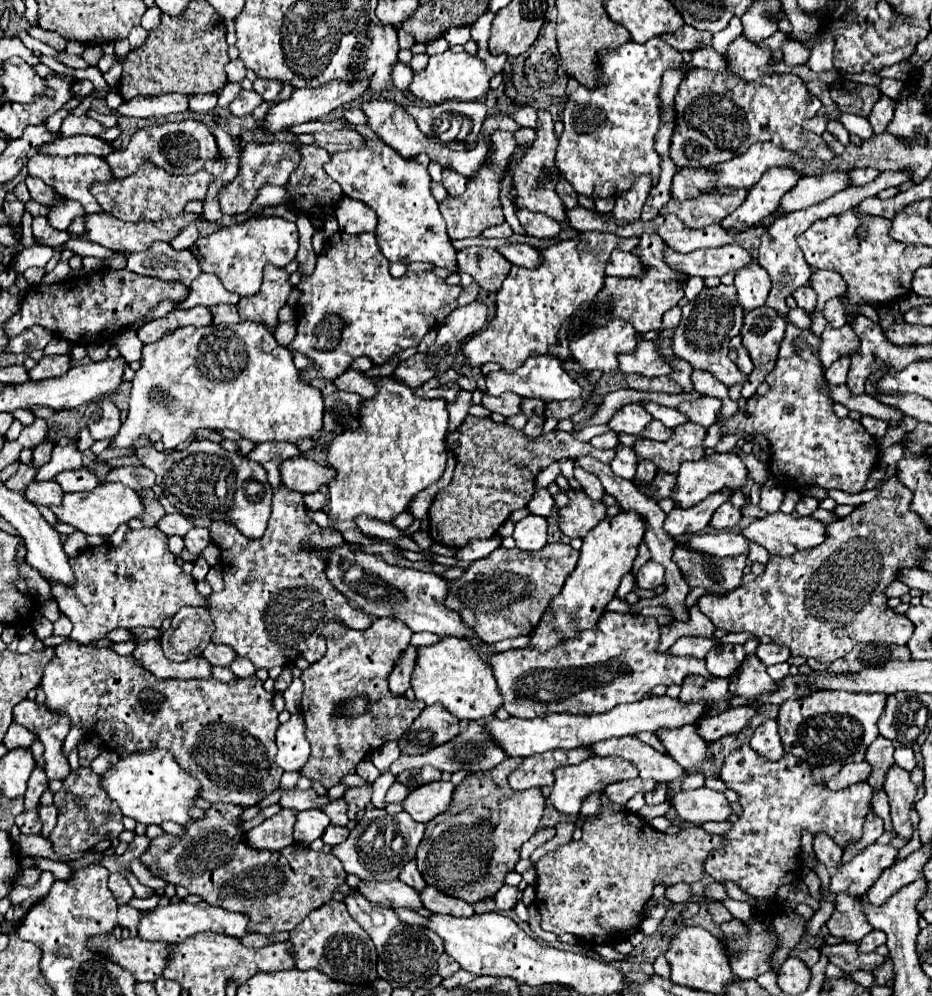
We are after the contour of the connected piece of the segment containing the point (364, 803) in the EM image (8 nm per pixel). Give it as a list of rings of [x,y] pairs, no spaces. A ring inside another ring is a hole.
[[[354,787],[354,789],[348,789],[344,793],[344,799],[348,803],[348,815],[354,819],[356,817],[356,811],[358,809],[366,809],[370,805],[370,787]]]

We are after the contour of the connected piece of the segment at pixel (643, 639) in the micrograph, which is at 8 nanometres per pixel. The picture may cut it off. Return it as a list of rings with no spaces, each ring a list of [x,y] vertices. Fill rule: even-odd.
[[[606,611],[594,631],[584,631],[578,639],[568,639],[546,653],[540,653],[536,647],[498,653],[492,657],[492,669],[504,699],[502,707],[522,719],[546,715],[542,711],[592,715],[606,713],[620,703],[640,701],[660,683],[682,685],[690,675],[712,677],[704,661],[672,657],[670,653],[658,655],[658,635],[656,617]]]

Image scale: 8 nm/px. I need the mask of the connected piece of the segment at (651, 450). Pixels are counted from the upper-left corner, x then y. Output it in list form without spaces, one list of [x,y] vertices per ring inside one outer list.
[[[688,423],[674,429],[674,435],[668,441],[638,439],[634,443],[634,451],[638,455],[638,461],[648,459],[658,469],[676,475],[682,461],[698,461],[706,457],[702,445],[704,439],[706,439],[706,429],[702,429],[696,423]]]

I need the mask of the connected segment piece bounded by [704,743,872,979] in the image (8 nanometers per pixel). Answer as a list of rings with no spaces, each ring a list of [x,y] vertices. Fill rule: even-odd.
[[[744,743],[740,749],[732,751],[726,757],[720,777],[730,789],[740,795],[744,813],[734,823],[732,831],[724,835],[728,845],[724,849],[716,849],[708,857],[704,869],[718,883],[732,881],[742,891],[758,897],[760,901],[754,921],[748,923],[748,927],[752,929],[750,945],[740,955],[730,957],[730,965],[736,977],[756,979],[760,973],[770,971],[768,955],[774,941],[772,935],[768,935],[768,925],[774,911],[768,905],[774,901],[776,889],[780,885],[800,881],[800,867],[794,867],[798,863],[800,831],[826,831],[840,847],[860,839],[862,823],[872,799],[872,789],[866,781],[860,781],[846,789],[830,791],[826,785],[818,785],[812,781],[812,771],[802,759],[786,753],[780,761],[768,761],[756,755],[748,743]]]

